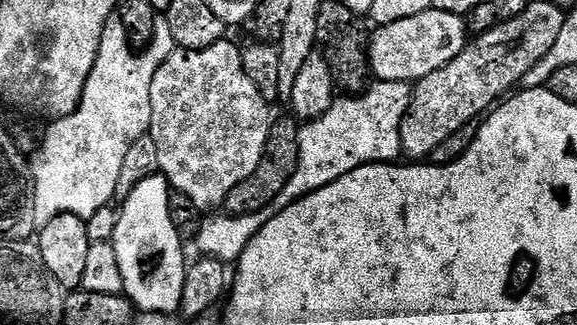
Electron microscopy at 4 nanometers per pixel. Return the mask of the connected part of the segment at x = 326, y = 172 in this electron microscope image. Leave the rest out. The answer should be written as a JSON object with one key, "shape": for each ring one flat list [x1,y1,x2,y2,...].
{"shape":[[380,81,366,86,356,97,337,97,322,116,301,127,299,165,295,169,295,177,287,181,283,193,279,193,279,197,275,197,275,201,271,201,267,209,259,209,259,213,217,213,206,218,195,242,198,251,196,254,204,258,219,259,226,265,236,264,255,233,263,229,263,225,267,225,271,217,283,213,287,205,307,197,312,191,323,189,323,185,331,185,331,181,368,163,392,163,400,160,403,155,401,126,412,100,413,87,410,84]]}

